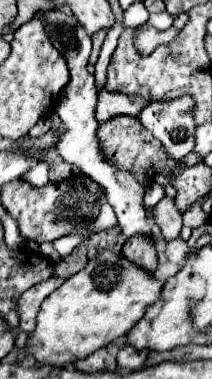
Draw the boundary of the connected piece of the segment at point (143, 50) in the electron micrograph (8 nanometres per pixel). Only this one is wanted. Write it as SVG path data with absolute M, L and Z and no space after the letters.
M144 24L144 26L140 26L140 28L134 30L134 46L136 46L136 50L138 50L142 56L146 56L146 54L152 54L156 46L172 42L172 38L174 38L176 34L178 34L176 28L168 28L168 30L160 32L160 30Z

